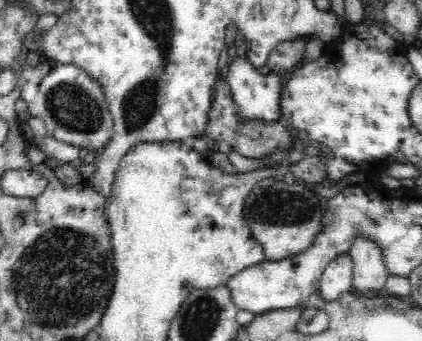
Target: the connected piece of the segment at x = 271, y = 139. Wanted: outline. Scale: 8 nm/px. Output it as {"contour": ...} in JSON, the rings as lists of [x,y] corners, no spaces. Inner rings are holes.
{"contour":[[[220,73],[216,76],[214,84],[212,84],[212,106],[210,107],[210,112],[208,112],[206,128],[204,128],[204,132],[194,136],[191,141],[196,139],[202,139],[206,144],[212,141],[212,143],[216,143],[216,146],[221,141],[224,141],[244,158],[258,158],[262,154],[270,154],[270,152],[283,147],[293,148],[290,134],[280,120],[254,120],[253,118],[245,120],[245,118],[240,118],[237,115],[237,106],[234,104],[230,85]]]}

